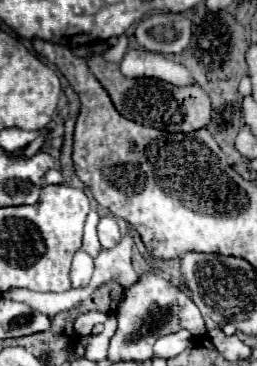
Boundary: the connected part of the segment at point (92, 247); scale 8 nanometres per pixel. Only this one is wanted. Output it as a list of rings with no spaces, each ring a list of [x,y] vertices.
[[[90,211],[88,213],[88,219],[86,219],[86,225],[84,225],[84,245],[82,249],[90,255],[90,257],[98,257],[98,253],[102,251],[102,245],[98,241],[98,235],[96,235],[96,225],[100,221],[100,215],[98,211]]]

